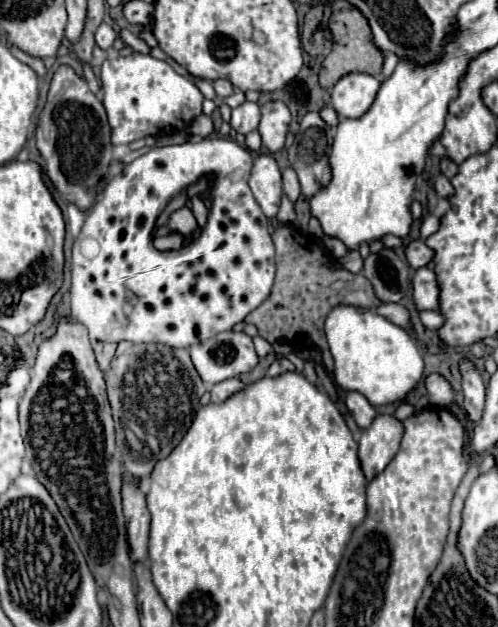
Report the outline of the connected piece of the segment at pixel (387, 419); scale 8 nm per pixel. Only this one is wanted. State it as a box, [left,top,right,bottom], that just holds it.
[358,415,402,479]

